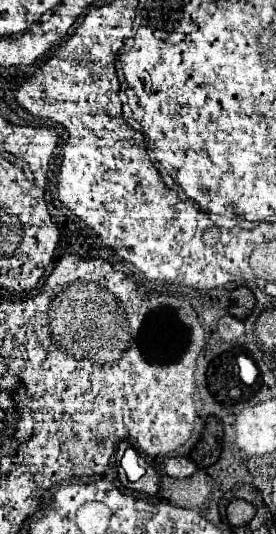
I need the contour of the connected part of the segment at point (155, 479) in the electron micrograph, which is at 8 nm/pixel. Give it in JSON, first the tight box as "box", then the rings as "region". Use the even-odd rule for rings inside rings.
{"box":[118,466,160,494],"region":[[[118,466],[118,478],[120,482],[136,492],[146,492],[146,494],[156,494],[160,490],[160,476],[152,466],[146,466],[146,474],[138,480],[138,482],[130,482],[122,470],[122,466]]]}

